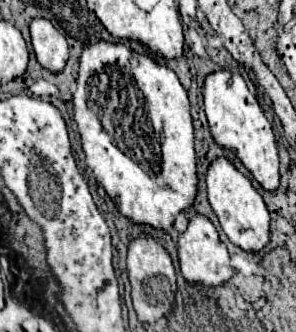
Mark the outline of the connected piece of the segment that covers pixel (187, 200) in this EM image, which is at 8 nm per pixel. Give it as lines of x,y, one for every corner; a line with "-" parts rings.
99,40
81,52
73,106
85,162
119,212
137,224
169,230
175,216
193,204
197,192
189,100
177,74
169,66
131,50
123,42

